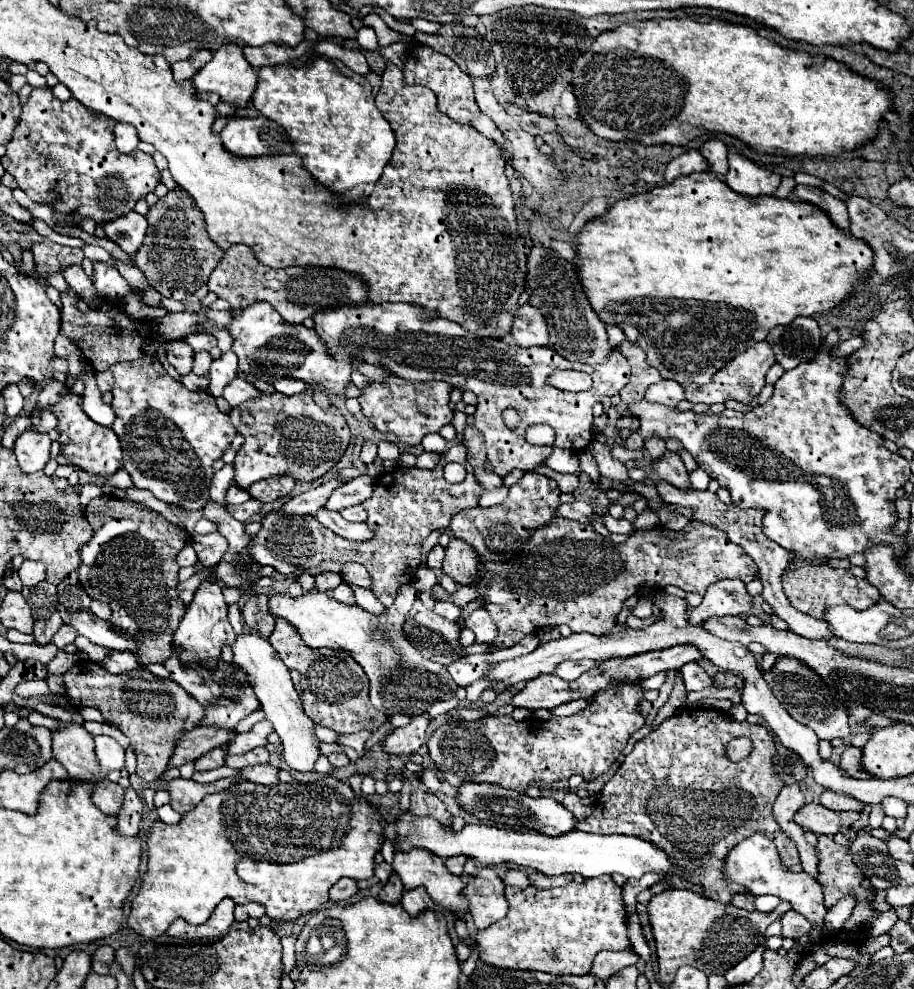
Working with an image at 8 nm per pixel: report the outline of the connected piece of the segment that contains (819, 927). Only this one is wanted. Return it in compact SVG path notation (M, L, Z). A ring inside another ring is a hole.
M752 834L750 838L744 838L740 844L736 844L730 854L726 856L724 862L724 872L730 882L742 884L750 894L760 896L760 894L772 894L778 896L780 900L786 900L792 904L792 910L804 914L816 928L812 930L810 938L814 934L824 932L824 916L826 916L826 906L824 906L824 896L822 886L818 880L812 880L812 876L800 872L794 874L786 866L782 866L778 850L772 840L764 838L762 834Z

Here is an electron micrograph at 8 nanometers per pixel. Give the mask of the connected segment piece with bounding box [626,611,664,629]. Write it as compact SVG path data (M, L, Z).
M661 611L659 615L652 615L650 618L648 619L639 619L638 617L630 614L627 617L626 620L626 625L632 629L642 629L647 627L648 625L661 620L662 618L664 618L664 613Z

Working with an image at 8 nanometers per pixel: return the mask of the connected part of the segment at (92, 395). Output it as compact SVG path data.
M88 372L82 376L82 380L86 382L86 390L84 390L84 402L82 402L82 408L84 412L100 426L112 426L114 422L114 410L110 404L104 404L102 402L102 394L96 386L96 378L94 378L94 372Z

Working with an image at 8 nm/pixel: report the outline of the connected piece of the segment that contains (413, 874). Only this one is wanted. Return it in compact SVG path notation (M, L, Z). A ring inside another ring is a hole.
M410 850L410 852L404 852L404 854L396 854L392 868L400 876L400 880L404 882L406 890L424 886L426 892L430 894L430 898L436 904L440 904L442 908L446 908L448 912L452 912L458 918L466 916L466 912L468 912L468 900L462 896L462 890L466 888L466 884L458 876L450 874L446 870L446 866L444 866L444 860L436 858L436 854L428 854L428 850Z

